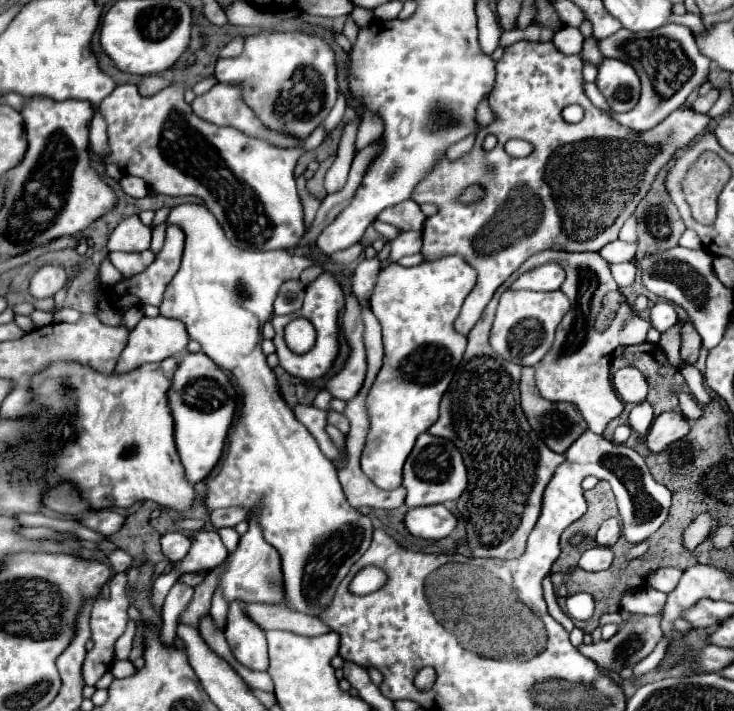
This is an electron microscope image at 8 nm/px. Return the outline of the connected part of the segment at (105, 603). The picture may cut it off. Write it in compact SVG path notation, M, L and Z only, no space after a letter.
M124 572L117 573L112 577L112 581L108 583L108 591L110 591L110 597L100 597L96 599L92 607L92 613L90 613L90 628L91 628L91 640L94 641L94 649L86 653L86 659L84 659L84 665L82 665L82 677L84 677L84 683L86 685L96 685L96 681L110 669L112 665L112 657L114 657L114 643L116 639L124 633L126 629L126 621L129 621L128 615L126 615L126 609L128 609L128 599L124 595L124 587L127 585L127 576Z

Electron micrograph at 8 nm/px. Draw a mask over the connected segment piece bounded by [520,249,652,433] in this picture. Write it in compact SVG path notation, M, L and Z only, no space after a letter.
M540 251L526 259L520 271L530 271L542 263L558 263L567 275L567 283L562 284L561 291L570 299L572 307L568 315L556 329L556 339L544 359L536 365L536 385L544 399L550 401L570 401L576 403L584 417L588 428L594 433L602 433L608 421L618 417L624 411L624 403L616 397L610 385L610 359L612 351L618 345L634 345L646 341L647 332L652 328L649 320L636 317L628 301L622 303L614 321L602 333L594 331L594 319L600 313L602 297L606 291L618 289L608 261L604 261L598 253L568 253L568 251Z

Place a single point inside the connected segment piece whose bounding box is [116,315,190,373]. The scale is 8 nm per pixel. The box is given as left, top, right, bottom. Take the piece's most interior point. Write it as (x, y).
(155, 339)

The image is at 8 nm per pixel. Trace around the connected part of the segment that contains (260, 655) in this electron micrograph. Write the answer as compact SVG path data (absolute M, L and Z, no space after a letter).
M230 603L228 625L226 625L226 641L234 653L234 657L252 671L268 669L268 649L264 631L254 625L242 609L242 603Z

